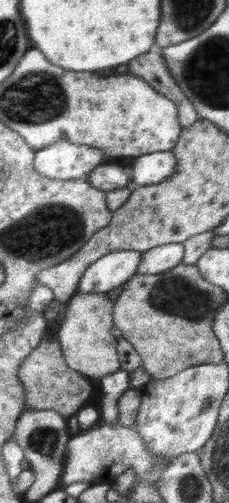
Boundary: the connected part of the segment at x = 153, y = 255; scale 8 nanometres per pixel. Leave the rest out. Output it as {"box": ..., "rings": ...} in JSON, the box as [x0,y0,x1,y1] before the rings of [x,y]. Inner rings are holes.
{"box":[136,243,184,274],"rings":[[[181,243],[157,246],[143,252],[143,258],[141,258],[136,274],[159,274],[171,270],[182,264],[183,256],[184,247]]]}

